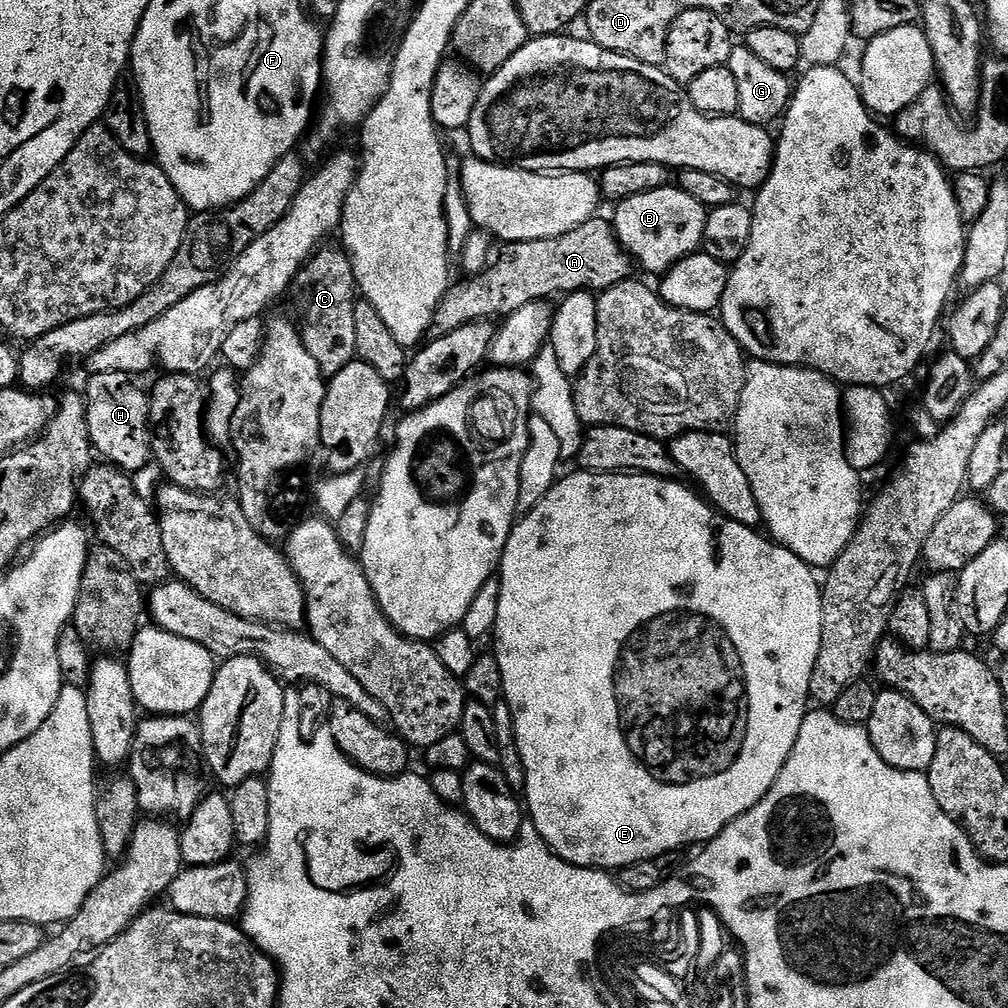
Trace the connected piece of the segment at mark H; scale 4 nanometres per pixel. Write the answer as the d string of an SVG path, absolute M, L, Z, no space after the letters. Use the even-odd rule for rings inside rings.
M94 372L87 377L86 403L88 433L92 447L105 461L124 473L133 474L153 459L153 429L148 418L150 396L135 384L127 372Z

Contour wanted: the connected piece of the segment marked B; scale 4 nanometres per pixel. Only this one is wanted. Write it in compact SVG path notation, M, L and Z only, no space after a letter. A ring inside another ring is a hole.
M678 186L634 194L615 205L616 217L610 223L616 230L624 251L648 272L663 274L671 270L682 258L692 255L704 243L706 218L709 209L698 198L690 198Z

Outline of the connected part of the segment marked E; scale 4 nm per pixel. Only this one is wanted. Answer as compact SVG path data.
M576 470L573 476L557 479L551 490L529 512L523 513L512 525L512 533L506 542L498 565L500 597L498 598L498 618L494 629L496 649L494 655L498 666L502 666L502 686L504 687L503 703L510 706L512 725L516 735L516 748L522 758L524 767L523 799L526 801L526 812L530 823L542 834L549 848L579 868L598 868L601 870L619 870L634 862L642 862L650 858L658 858L667 852L680 852L683 844L703 846L713 840L730 822L737 820L746 810L750 810L774 786L786 758L790 758L790 750L794 750L794 742L798 738L798 730L802 730L802 722L806 709L810 704L810 674L814 674L816 652L820 648L820 627L822 626L822 591L821 581L817 573L802 558L798 558L789 548L761 534L757 529L747 528L738 522L720 515L703 495L697 494L687 483L679 484L676 478L662 476L642 476L627 472L585 472Z

